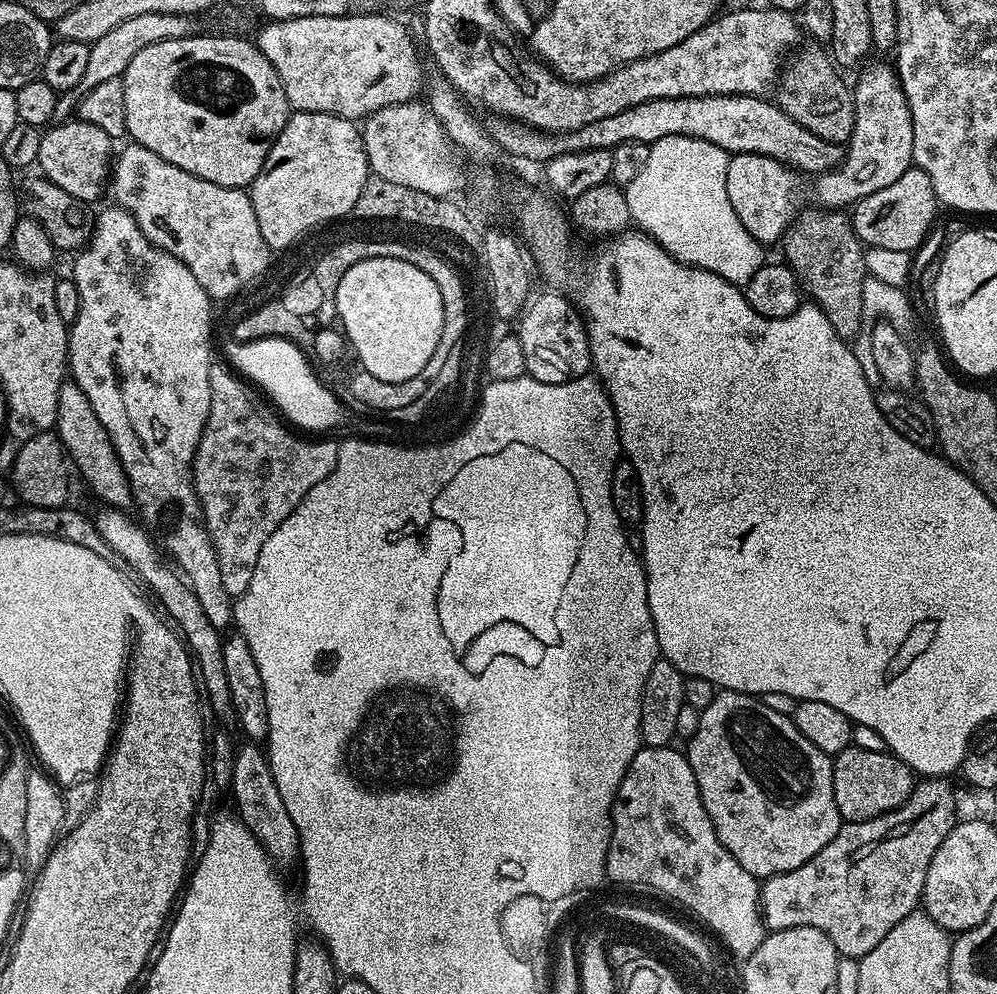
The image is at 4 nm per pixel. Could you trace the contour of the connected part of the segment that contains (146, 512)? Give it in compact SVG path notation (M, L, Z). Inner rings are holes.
M111 206L104 208L100 213L95 213L94 227L88 243L75 253L76 261L72 264L72 279L78 286L78 314L76 321L70 325L68 333L68 367L71 379L90 398L90 406L94 406L94 414L98 414L98 422L106 430L118 458L122 462L122 470L128 479L128 485L132 491L135 507L140 507L140 512L148 520L156 520L167 508L171 509L176 503L176 496L193 496L196 489L192 483L192 463L196 457L196 451L200 445L200 439L204 433L204 427L210 414L210 370L214 363L212 357L212 309L214 303L198 286L198 278L190 274L190 270L178 258L174 258L168 252L164 252L158 246L154 246L142 234L138 222L125 208Z

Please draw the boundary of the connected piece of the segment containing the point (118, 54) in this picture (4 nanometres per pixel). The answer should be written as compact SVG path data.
M162 13L133 15L115 26L114 30L107 31L102 38L89 43L90 62L86 66L78 86L74 86L69 92L59 93L58 106L54 106L52 115L53 121L67 121L77 111L80 99L86 94L90 94L90 90L94 90L94 86L98 86L101 82L121 79L124 71L130 66L130 62L134 62L134 54L138 54L138 50L146 50L146 46L167 40L178 42L184 36L193 35L194 28L192 28L191 22L193 21L187 15Z

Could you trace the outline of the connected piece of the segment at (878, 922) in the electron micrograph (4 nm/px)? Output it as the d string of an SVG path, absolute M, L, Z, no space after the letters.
M944 778L921 779L912 789L912 797L900 808L866 822L845 823L836 837L822 846L814 858L810 858L810 862L789 872L767 877L760 890L765 929L781 932L787 928L810 926L814 930L822 930L822 934L834 942L837 953L844 958L863 958L867 952L874 950L874 946L878 946L878 942L882 942L882 938L886 938L886 934L890 934L902 918L921 907L926 870L930 870L930 862L938 846L942 846L950 830L958 823L956 792L948 783Z

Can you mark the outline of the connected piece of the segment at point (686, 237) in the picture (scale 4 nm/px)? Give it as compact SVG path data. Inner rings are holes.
M667 136L649 147L646 166L642 166L642 174L638 174L638 178L634 178L634 182L630 182L624 188L624 197L626 198L626 206L632 215L631 223L637 229L643 230L651 236L656 243L661 244L678 262L688 264L692 268L705 268L722 278L726 278L731 284L743 286L746 282L750 282L753 274L766 263L766 256L764 256L766 248L765 245L760 244L752 237L750 230L746 230L746 226L742 226L738 214L734 214L734 206L730 206L730 198L726 194L726 170L729 159L729 153L705 140L699 140L693 136Z

